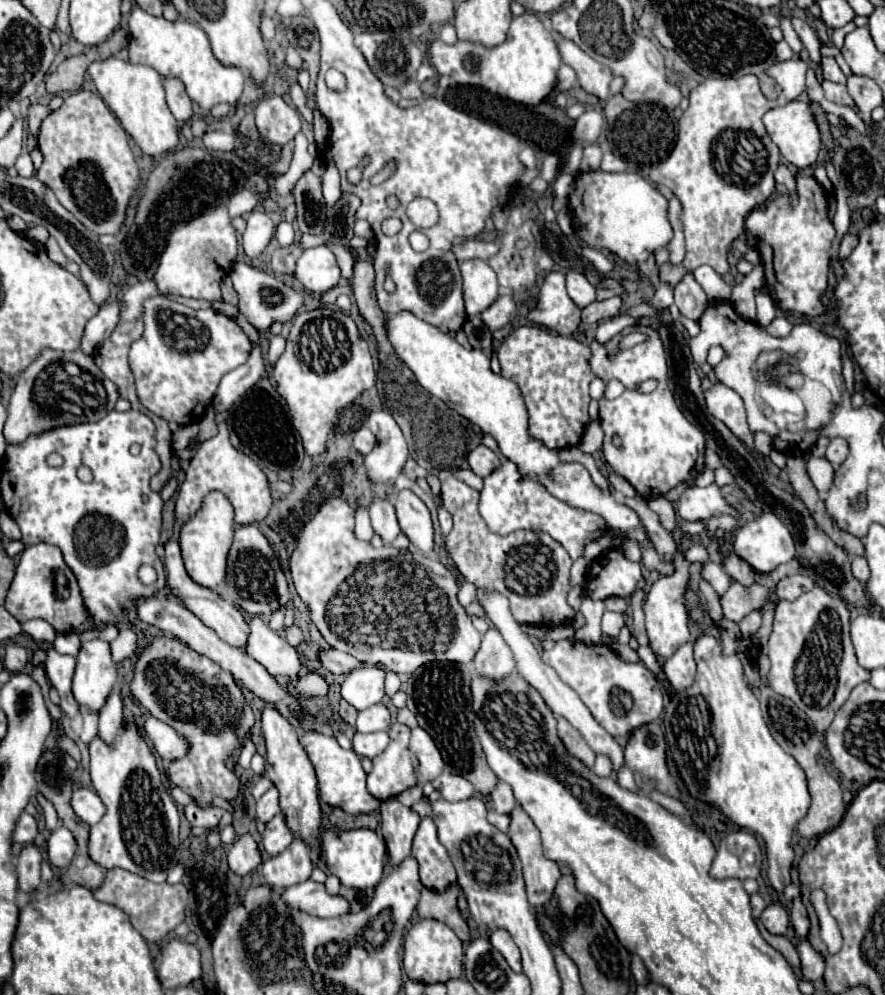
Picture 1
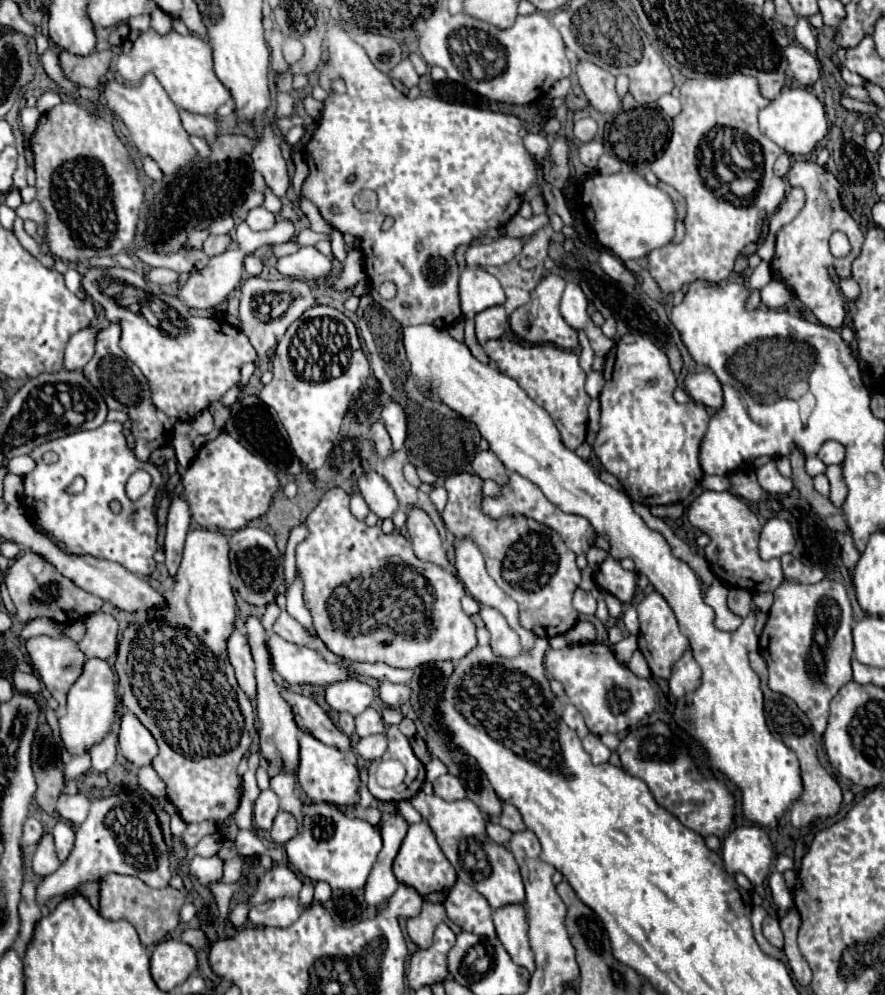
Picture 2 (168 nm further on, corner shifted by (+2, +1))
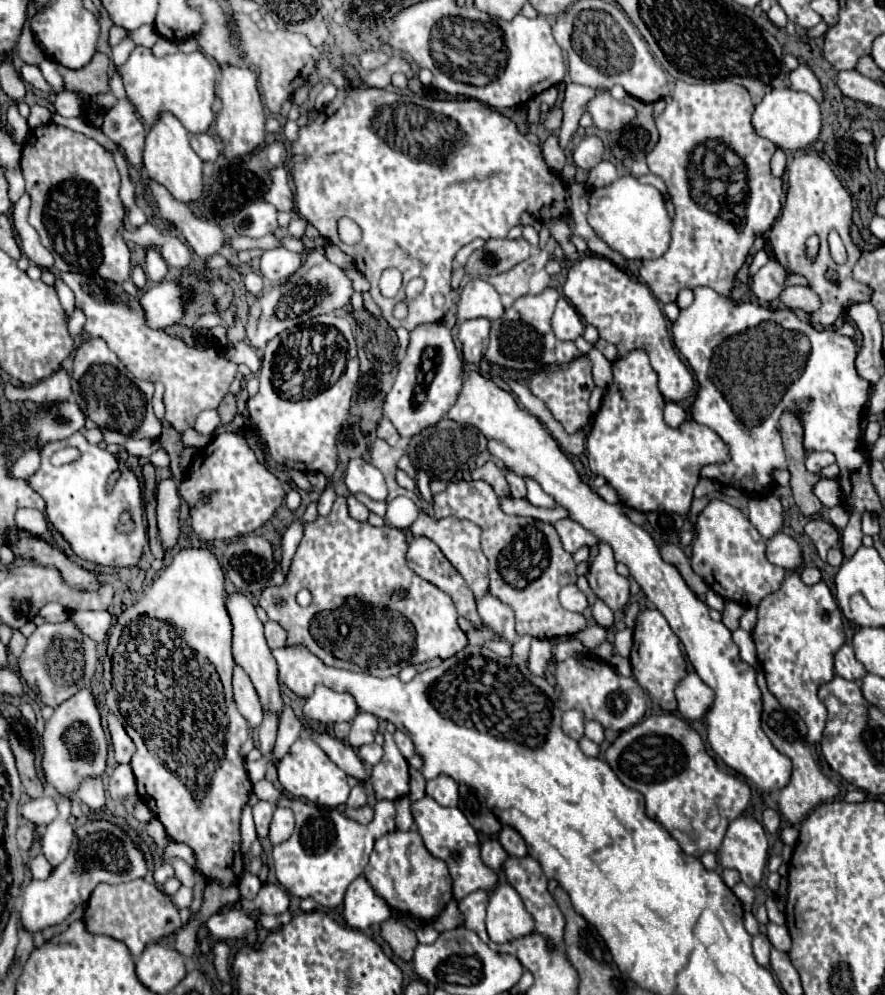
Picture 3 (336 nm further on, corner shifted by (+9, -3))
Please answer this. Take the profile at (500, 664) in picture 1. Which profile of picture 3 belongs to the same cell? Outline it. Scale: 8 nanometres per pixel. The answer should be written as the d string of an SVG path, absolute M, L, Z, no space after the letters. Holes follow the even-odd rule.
M487 592L485 598L477 600L477 612L483 618L487 628L501 634L509 644L517 642L513 610L509 606L505 606L499 598L493 598L491 592Z

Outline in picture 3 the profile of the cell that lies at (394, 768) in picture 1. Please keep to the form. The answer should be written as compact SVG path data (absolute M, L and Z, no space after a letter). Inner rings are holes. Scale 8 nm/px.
M385 732L383 760L371 768L371 786L377 800L397 800L409 794L409 764L397 750L393 736Z

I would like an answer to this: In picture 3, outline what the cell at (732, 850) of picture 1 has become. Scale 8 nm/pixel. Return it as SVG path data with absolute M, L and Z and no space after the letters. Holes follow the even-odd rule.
M739 816L727 826L719 850L719 862L723 868L739 870L741 882L755 886L767 864L767 836L763 826L749 816Z

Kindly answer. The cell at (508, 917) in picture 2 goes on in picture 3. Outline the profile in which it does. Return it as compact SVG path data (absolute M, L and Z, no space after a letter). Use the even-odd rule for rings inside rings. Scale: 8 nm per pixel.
M499 884L487 906L487 932L497 944L527 936L533 932L533 916L525 910L521 896L513 886Z

